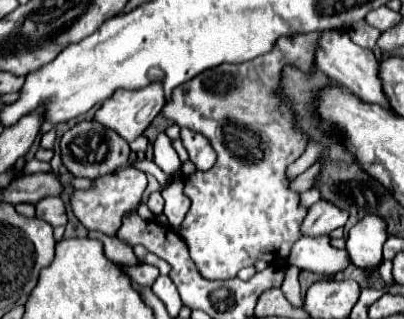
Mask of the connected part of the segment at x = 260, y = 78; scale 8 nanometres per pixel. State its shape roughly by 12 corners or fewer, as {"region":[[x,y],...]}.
{"region":[[320,33],[176,87],[208,137],[180,235],[204,279],[284,267],[306,209],[284,171],[306,139],[276,89]]}

